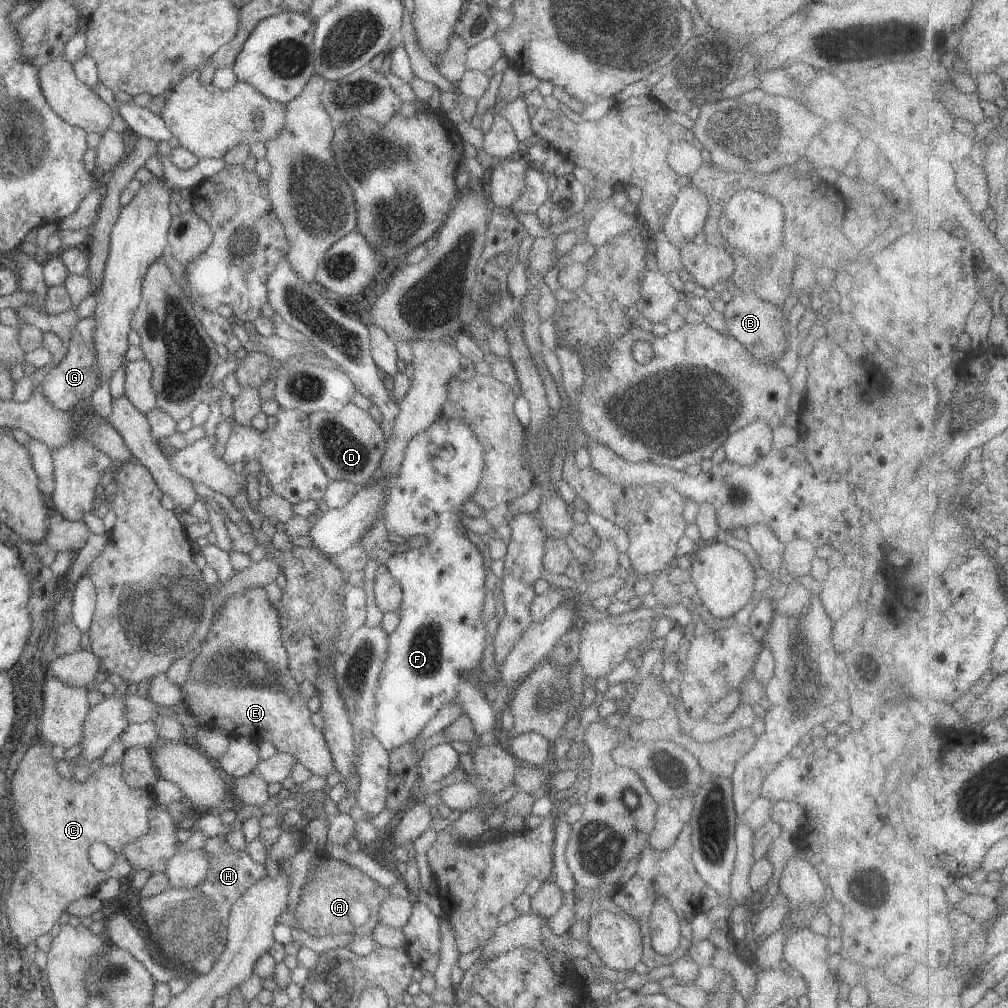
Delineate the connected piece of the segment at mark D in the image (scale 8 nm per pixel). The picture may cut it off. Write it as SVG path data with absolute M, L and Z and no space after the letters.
M348 402L335 412L311 411L307 415L307 430L310 436L310 451L317 459L330 481L346 480L363 486L364 482L380 465L386 438L381 427L371 415L353 403Z

